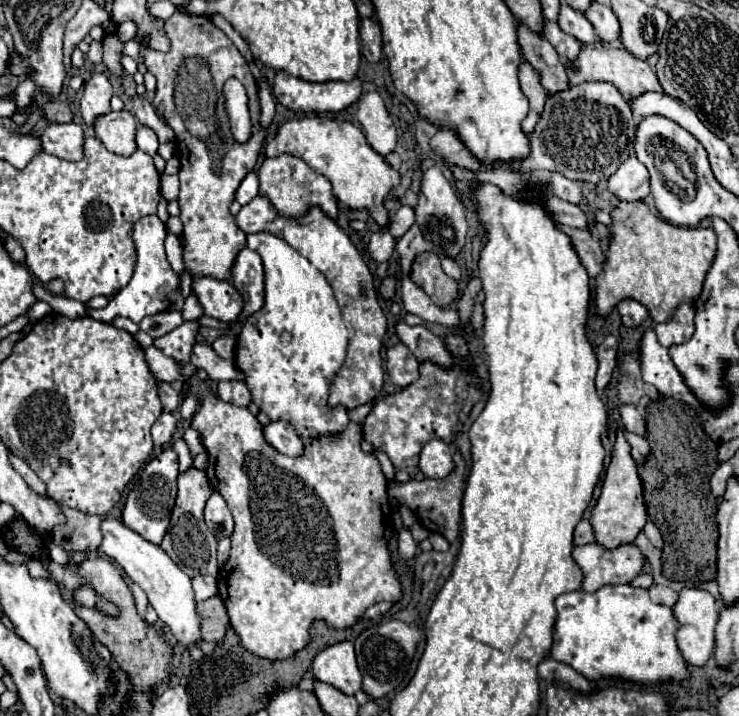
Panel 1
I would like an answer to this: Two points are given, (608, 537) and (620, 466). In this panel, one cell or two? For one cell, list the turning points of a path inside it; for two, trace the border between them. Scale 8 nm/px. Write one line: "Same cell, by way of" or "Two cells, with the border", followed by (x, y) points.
Same cell, by way of (612, 517)

